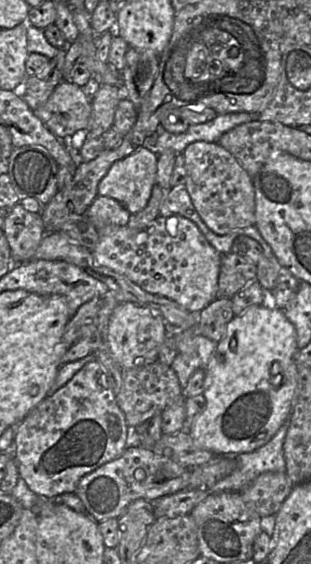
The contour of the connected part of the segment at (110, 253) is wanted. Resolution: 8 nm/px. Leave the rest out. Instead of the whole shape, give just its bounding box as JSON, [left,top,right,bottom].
[92,215,222,315]

